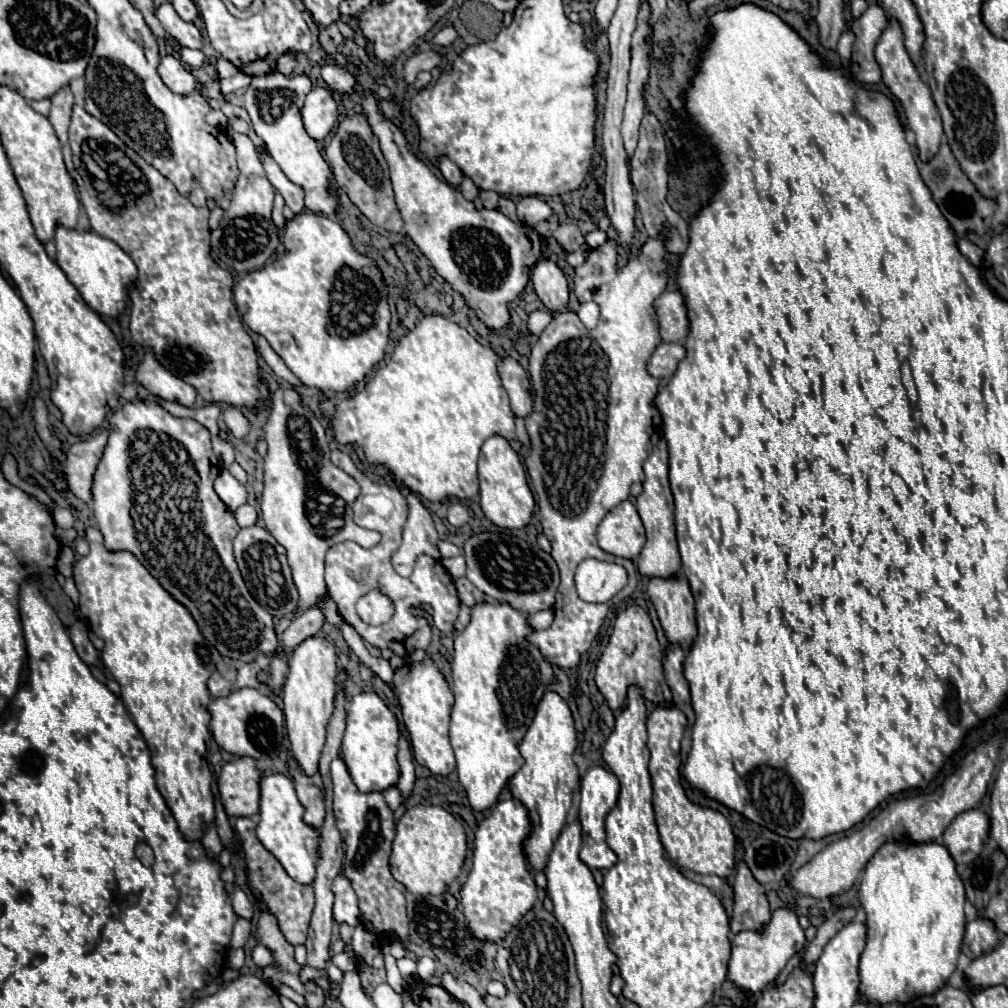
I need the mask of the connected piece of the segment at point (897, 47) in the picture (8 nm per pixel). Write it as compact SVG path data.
M888 17L888 23L886 23L886 27L884 27L882 35L880 35L880 41L876 43L876 61L882 67L882 81L884 81L884 85L888 87L892 97L896 97L902 103L902 107L906 111L908 127L916 133L916 145L920 149L920 159L922 161L930 161L936 155L936 151L940 147L940 139L944 135L942 121L940 121L936 105L932 101L928 85L922 81L920 71L916 69L914 61L910 59L910 55L908 55L908 51L904 47L902 27L892 17Z

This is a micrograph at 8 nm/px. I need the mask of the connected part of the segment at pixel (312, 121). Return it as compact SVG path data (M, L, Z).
M326 87L312 89L302 107L302 121L304 121L306 133L312 139L322 141L332 131L336 117L338 117L336 101L334 101L330 89L326 89Z

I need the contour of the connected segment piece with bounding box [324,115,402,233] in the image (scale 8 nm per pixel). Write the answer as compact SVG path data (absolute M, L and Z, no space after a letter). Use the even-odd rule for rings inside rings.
M364 115L346 117L338 125L338 129L336 129L336 133L334 133L334 137L332 137L332 141L324 153L326 153L328 165L332 167L334 181L338 183L340 189L346 191L350 201L374 225L378 225L390 233L400 233L402 231L402 217L400 217L400 211L398 211L396 201L394 201L388 165L386 165L386 159L380 151L378 137L372 133L366 117Z

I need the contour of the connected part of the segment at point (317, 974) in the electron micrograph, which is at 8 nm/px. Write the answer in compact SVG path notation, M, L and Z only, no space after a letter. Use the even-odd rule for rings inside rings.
M304 966L300 971L300 979L303 983L307 983L311 979L326 978L330 981L326 970L317 970L309 966Z

